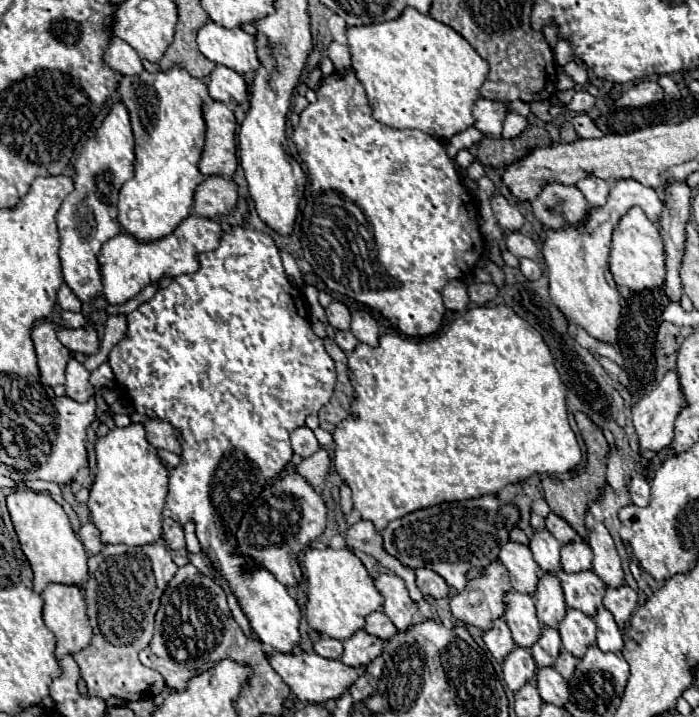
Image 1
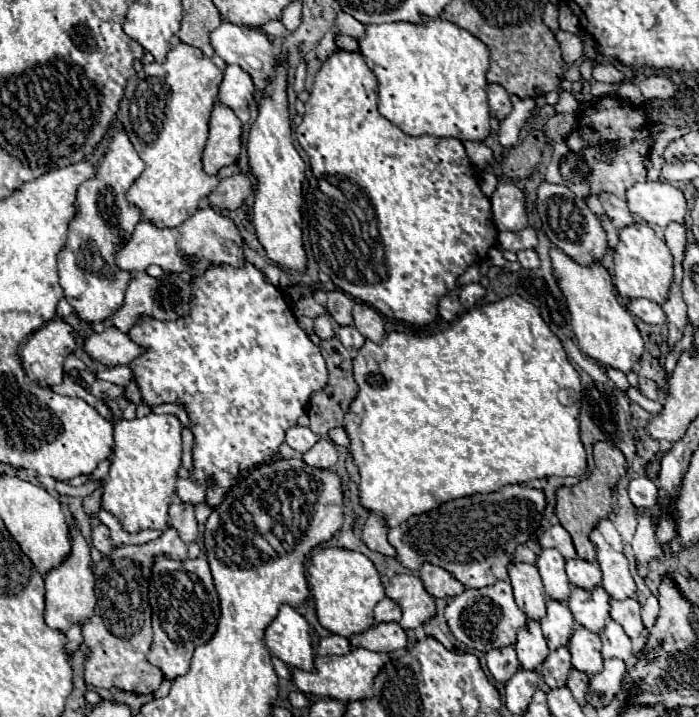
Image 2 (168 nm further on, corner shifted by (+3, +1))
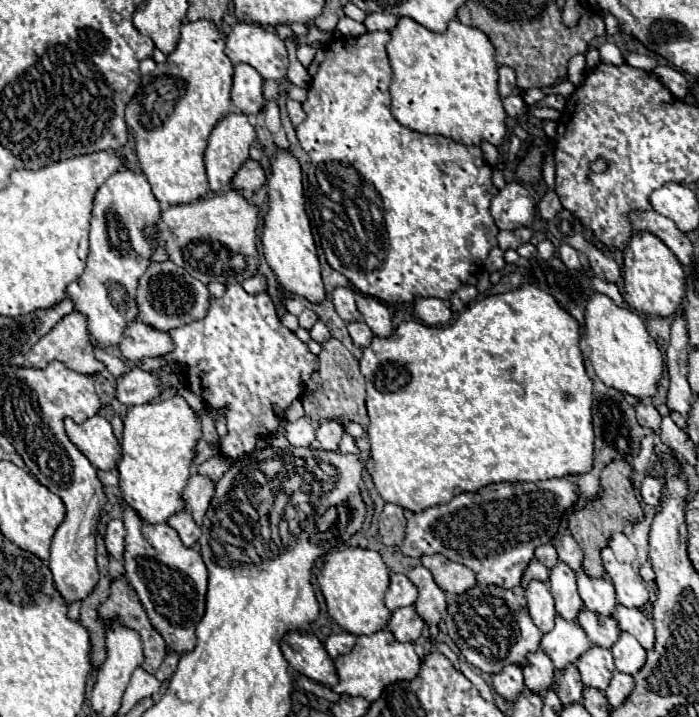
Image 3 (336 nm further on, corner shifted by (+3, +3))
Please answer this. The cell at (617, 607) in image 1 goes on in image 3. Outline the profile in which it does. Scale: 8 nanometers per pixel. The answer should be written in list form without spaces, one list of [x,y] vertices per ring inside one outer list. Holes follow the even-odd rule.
[[[616,605],[614,617],[616,617],[620,629],[634,635],[644,649],[654,647],[654,627],[652,627],[652,621],[642,613],[642,609]]]

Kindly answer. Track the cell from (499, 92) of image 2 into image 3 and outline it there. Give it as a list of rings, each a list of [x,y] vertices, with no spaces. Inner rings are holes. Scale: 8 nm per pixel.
[[[500,67],[498,75],[500,75],[500,79],[498,79],[498,93],[504,99],[504,97],[512,95],[512,91],[516,87],[516,77],[514,77],[514,71],[510,67]]]

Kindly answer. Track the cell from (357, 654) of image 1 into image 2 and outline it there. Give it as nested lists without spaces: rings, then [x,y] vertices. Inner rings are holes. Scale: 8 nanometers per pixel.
[[[380,623],[380,625],[370,627],[362,635],[354,635],[350,639],[350,643],[356,645],[356,647],[370,649],[370,651],[392,653],[392,651],[398,651],[398,649],[406,647],[408,635],[400,627],[400,623]]]

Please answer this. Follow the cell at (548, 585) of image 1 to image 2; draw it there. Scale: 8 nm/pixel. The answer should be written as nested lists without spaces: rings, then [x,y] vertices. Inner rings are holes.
[[[548,599],[548,613],[540,621],[540,625],[550,649],[566,647],[570,635],[574,633],[574,617],[570,615],[570,609],[566,607],[566,603],[552,599]]]

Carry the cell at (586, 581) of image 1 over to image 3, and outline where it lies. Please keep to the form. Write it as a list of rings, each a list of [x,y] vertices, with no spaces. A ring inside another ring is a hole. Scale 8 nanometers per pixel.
[[[588,607],[580,609],[578,623],[594,645],[602,645],[606,649],[610,649],[610,645],[618,639],[618,633],[620,633],[620,627],[614,617],[602,617],[602,615],[590,611]]]

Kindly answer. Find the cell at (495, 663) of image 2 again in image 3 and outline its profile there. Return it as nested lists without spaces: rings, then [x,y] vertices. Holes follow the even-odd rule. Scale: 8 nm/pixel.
[[[516,663],[504,665],[498,673],[494,673],[494,691],[502,695],[508,701],[514,701],[514,697],[524,689],[524,679],[522,679],[522,669]]]

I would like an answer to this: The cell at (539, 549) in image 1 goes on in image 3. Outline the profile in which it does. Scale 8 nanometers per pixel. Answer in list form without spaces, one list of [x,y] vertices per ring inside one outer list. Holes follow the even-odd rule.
[[[558,561],[550,569],[548,587],[556,601],[558,615],[562,615],[566,621],[574,621],[578,609],[582,607],[582,599],[576,591],[576,573],[564,561]]]

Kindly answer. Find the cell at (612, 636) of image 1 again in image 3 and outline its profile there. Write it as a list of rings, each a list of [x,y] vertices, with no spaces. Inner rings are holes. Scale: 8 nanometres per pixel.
[[[620,633],[618,641],[612,645],[612,655],[614,655],[614,663],[616,669],[622,673],[630,673],[634,675],[646,661],[646,651],[644,647],[630,635],[630,633]]]

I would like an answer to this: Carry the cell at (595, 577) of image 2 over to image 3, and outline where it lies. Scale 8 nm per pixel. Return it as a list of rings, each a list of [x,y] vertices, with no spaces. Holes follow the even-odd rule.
[[[578,571],[576,583],[578,583],[578,593],[582,601],[590,611],[596,611],[600,615],[614,613],[616,597],[614,597],[614,587],[608,577],[588,577],[584,571]]]

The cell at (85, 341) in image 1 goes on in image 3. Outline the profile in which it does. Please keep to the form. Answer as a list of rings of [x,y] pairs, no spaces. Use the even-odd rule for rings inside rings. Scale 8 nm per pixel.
[[[134,321],[126,327],[124,339],[118,345],[118,351],[128,361],[140,361],[142,357],[160,357],[172,349],[168,333],[150,329],[140,321]]]

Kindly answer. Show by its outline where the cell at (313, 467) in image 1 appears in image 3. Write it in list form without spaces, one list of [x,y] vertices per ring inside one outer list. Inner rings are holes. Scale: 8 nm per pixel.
[[[322,421],[316,429],[316,439],[312,441],[312,449],[324,449],[324,451],[338,451],[338,441],[344,433],[344,427],[336,421]]]

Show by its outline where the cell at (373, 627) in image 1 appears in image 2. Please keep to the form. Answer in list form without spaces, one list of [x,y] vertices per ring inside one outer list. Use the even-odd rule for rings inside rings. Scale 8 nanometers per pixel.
[[[384,597],[384,599],[374,607],[374,617],[376,617],[376,623],[400,621],[400,619],[402,619],[402,609],[398,607],[398,603],[394,603],[394,599]]]

